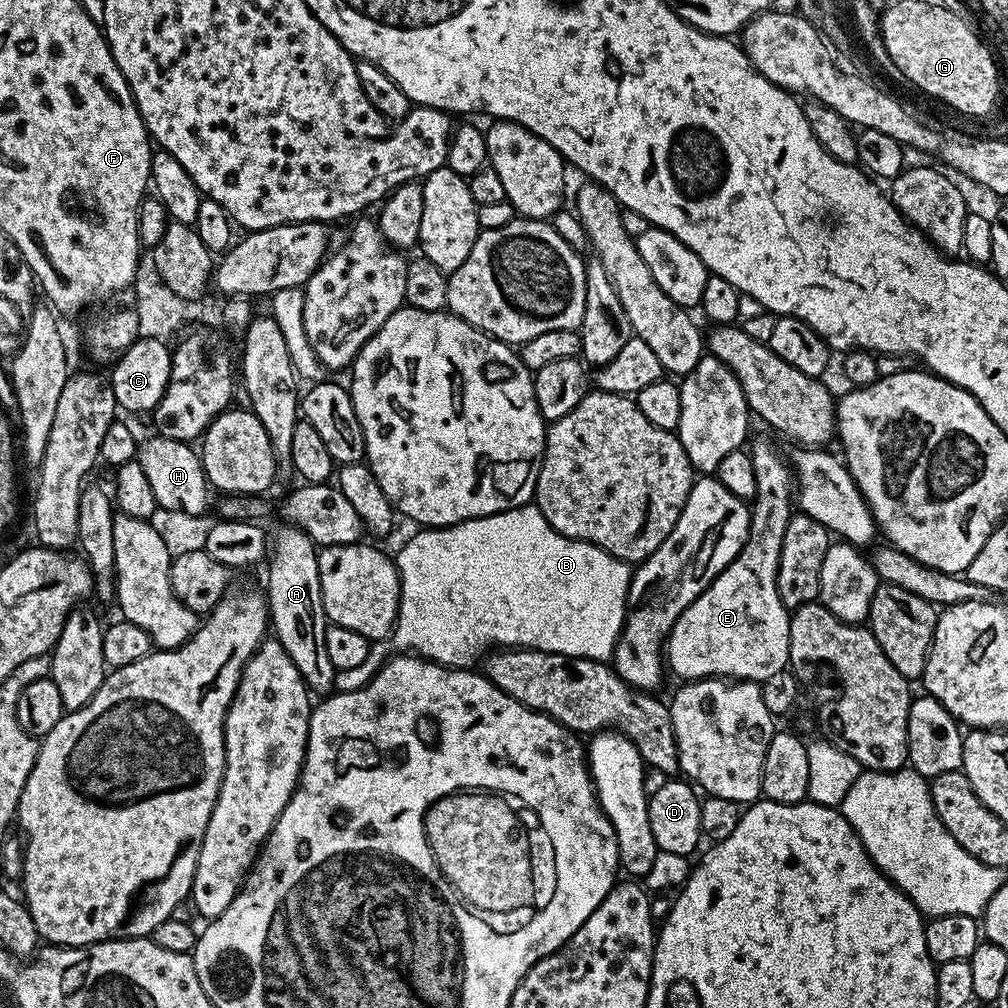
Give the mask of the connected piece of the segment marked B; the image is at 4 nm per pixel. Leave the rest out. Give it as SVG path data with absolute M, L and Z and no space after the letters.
M535 503L523 504L521 508L511 508L493 516L479 516L476 520L449 524L446 528L425 527L417 532L420 533L410 537L401 546L400 553L395 553L394 556L396 570L400 573L400 610L396 615L396 626L390 637L393 653L415 654L436 664L442 664L445 668L465 670L471 669L476 659L479 661L485 653L495 648L533 648L543 652L561 652L563 656L577 656L605 662L613 659L620 631L624 628L628 607L628 587L633 573L633 569L625 561L610 555L598 546L586 543L585 540L569 540L558 530L554 530L550 522L546 522L546 518Z

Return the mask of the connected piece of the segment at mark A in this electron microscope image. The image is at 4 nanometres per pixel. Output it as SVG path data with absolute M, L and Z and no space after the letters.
M283 527L277 530L276 537L271 537L270 559L267 561L266 599L270 628L275 640L283 646L286 654L290 654L290 662L298 666L298 674L302 674L309 693L316 695L317 692L317 697L323 698L335 689L337 671L326 650L326 630L330 621L322 602L318 548L301 528Z

